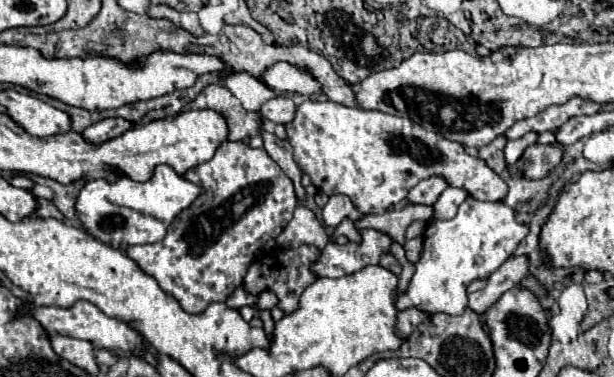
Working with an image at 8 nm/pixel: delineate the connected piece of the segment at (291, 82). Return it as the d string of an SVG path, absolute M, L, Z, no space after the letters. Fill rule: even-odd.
M275 63L263 73L265 85L275 89L277 93L301 93L303 97L317 97L321 95L321 85L315 81L305 69L293 67L289 63Z

